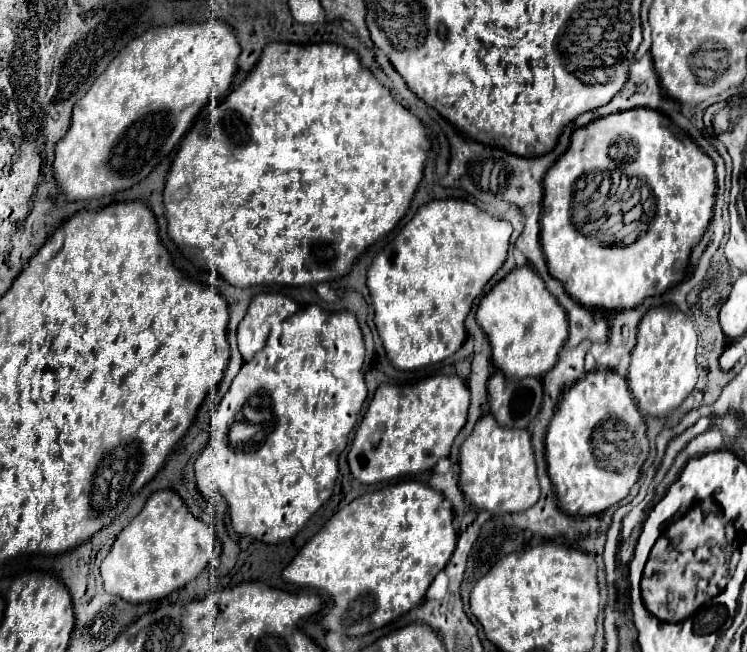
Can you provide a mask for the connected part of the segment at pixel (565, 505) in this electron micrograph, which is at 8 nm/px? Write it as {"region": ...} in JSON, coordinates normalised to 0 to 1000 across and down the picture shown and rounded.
{"region":[[[815,566],[791,569],[780,584],[772,584],[751,612],[740,649],[732,658],[730,673],[732,695],[732,722],[746,756],[748,781],[767,793],[802,790],[815,778],[834,768],[845,747],[855,738],[858,716],[869,698],[869,676],[863,670],[863,646],[853,630],[853,621],[845,609],[839,581]]]}

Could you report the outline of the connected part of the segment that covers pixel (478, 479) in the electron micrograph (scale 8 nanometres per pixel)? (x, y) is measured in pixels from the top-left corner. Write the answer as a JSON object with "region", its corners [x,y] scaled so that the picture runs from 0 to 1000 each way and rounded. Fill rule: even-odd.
{"region":[[[660,637],[644,640],[633,667],[628,667],[628,673],[617,683],[614,716],[617,750],[636,781],[655,784],[660,790],[692,787],[697,781],[708,781],[722,765],[724,750],[716,729],[711,664],[705,658],[671,655]]]}

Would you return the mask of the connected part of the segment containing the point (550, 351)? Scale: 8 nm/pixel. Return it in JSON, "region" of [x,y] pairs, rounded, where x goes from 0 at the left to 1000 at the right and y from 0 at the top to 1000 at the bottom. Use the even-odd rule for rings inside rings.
{"region":[[[708,410],[681,416],[641,465],[639,495],[652,511],[663,560],[681,581],[727,578],[746,557],[746,544],[759,523],[759,483],[735,452],[727,428]]]}

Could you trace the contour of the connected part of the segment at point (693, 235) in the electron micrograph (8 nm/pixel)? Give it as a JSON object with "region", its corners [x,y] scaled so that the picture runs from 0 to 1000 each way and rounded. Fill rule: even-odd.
{"region":[[[855,164],[855,167],[842,167],[842,170],[831,170],[831,173],[821,173],[821,176],[813,176],[813,179],[805,179],[805,183],[797,183],[794,189],[788,189],[786,195],[775,195],[767,201],[764,207],[764,222],[762,229],[748,241],[748,247],[732,262],[730,275],[727,275],[727,290],[730,290],[730,299],[727,299],[727,333],[724,333],[724,376],[727,376],[727,388],[730,388],[730,397],[732,397],[732,406],[735,406],[735,419],[754,434],[759,452],[764,452],[764,459],[772,459],[772,465],[783,468],[783,471],[807,471],[807,474],[815,474],[815,477],[837,477],[837,474],[847,474],[853,471],[861,459],[866,456],[877,456],[877,452],[888,452],[890,446],[896,446],[917,419],[917,403],[925,391],[925,382],[933,376],[933,370],[941,363],[941,357],[946,354],[949,348],[949,339],[954,333],[954,314],[957,314],[957,250],[954,244],[938,232],[938,225],[914,201],[909,198],[896,179],[890,179],[888,173],[877,170],[877,167],[866,167],[866,164]],[[829,259],[831,265],[837,268],[863,268],[863,290],[866,296],[861,296],[861,327],[869,333],[869,345],[866,351],[845,373],[845,376],[807,376],[805,370],[797,370],[797,367],[783,367],[783,360],[778,360],[770,348],[767,348],[767,339],[762,336],[762,317],[767,311],[767,281],[772,281],[772,275],[778,268],[786,268],[788,262],[823,262]]]}

